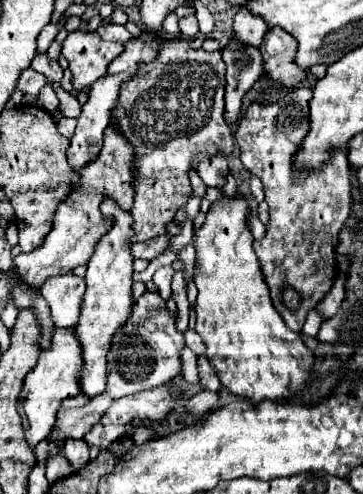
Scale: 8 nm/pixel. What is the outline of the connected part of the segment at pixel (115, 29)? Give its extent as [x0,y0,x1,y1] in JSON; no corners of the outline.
[96,22,132,42]

